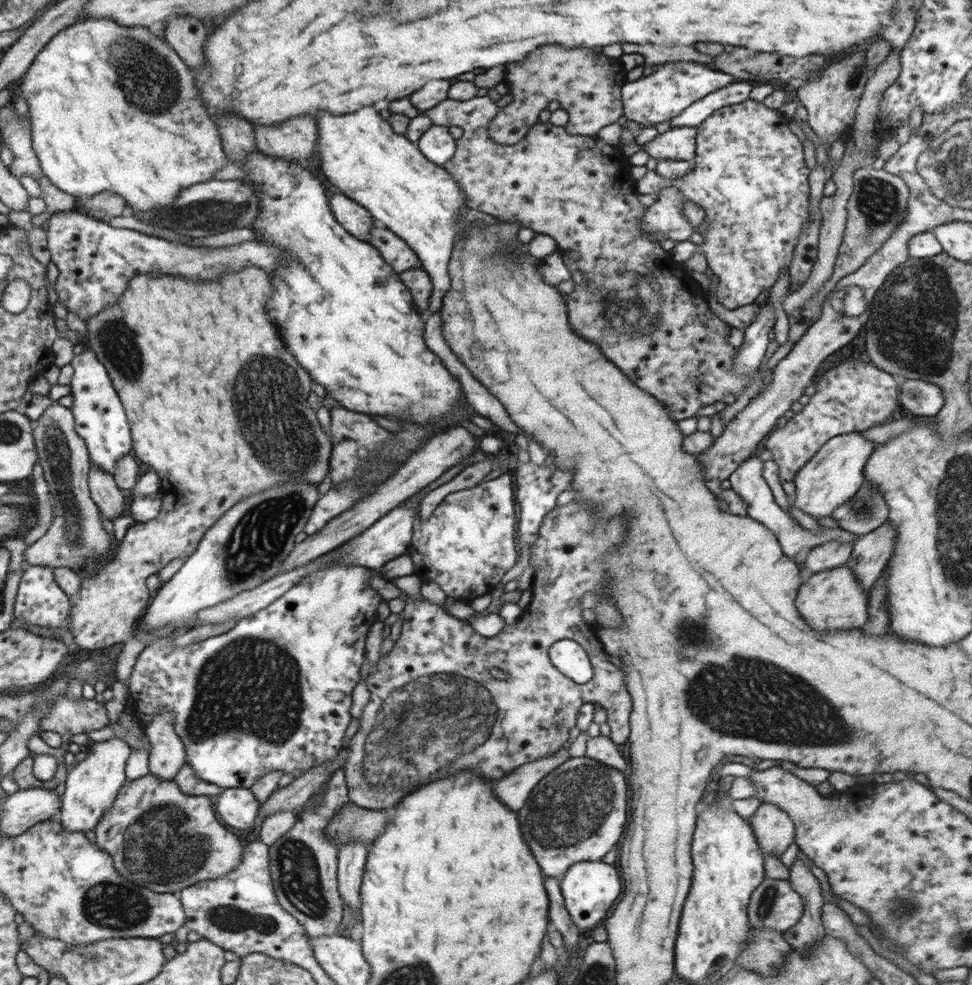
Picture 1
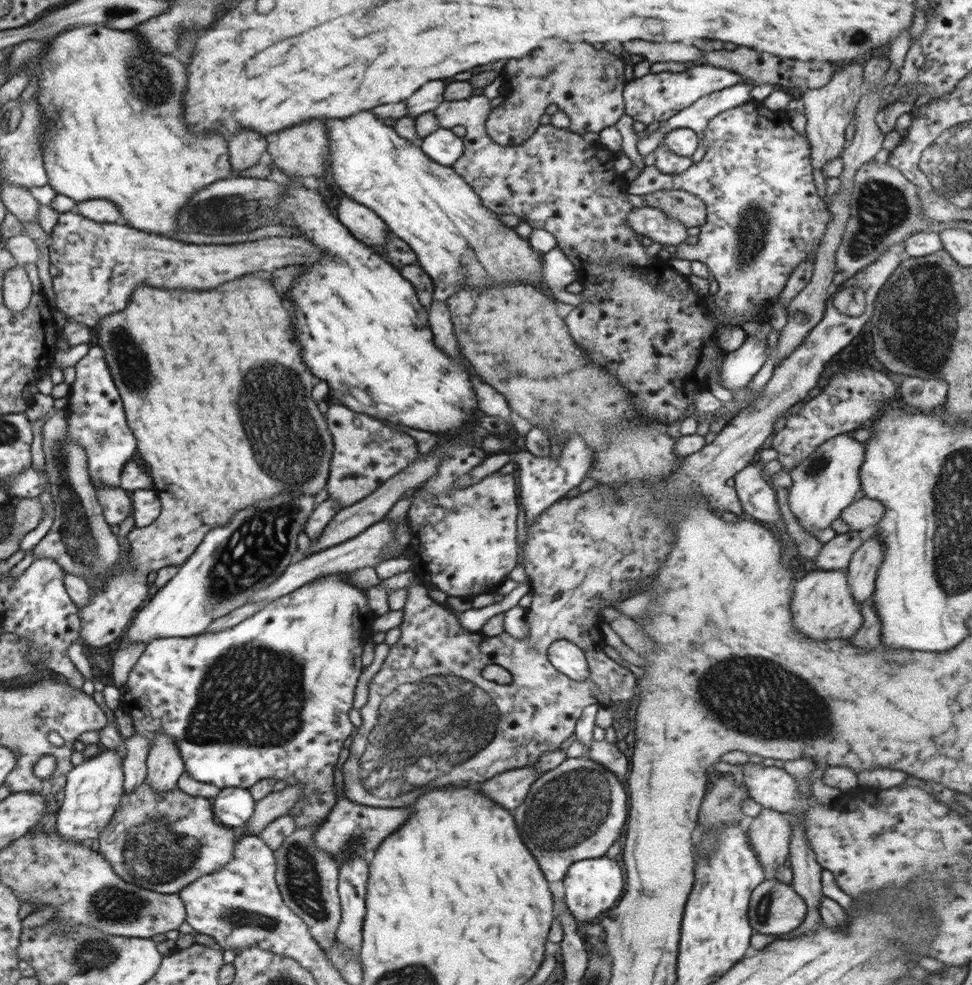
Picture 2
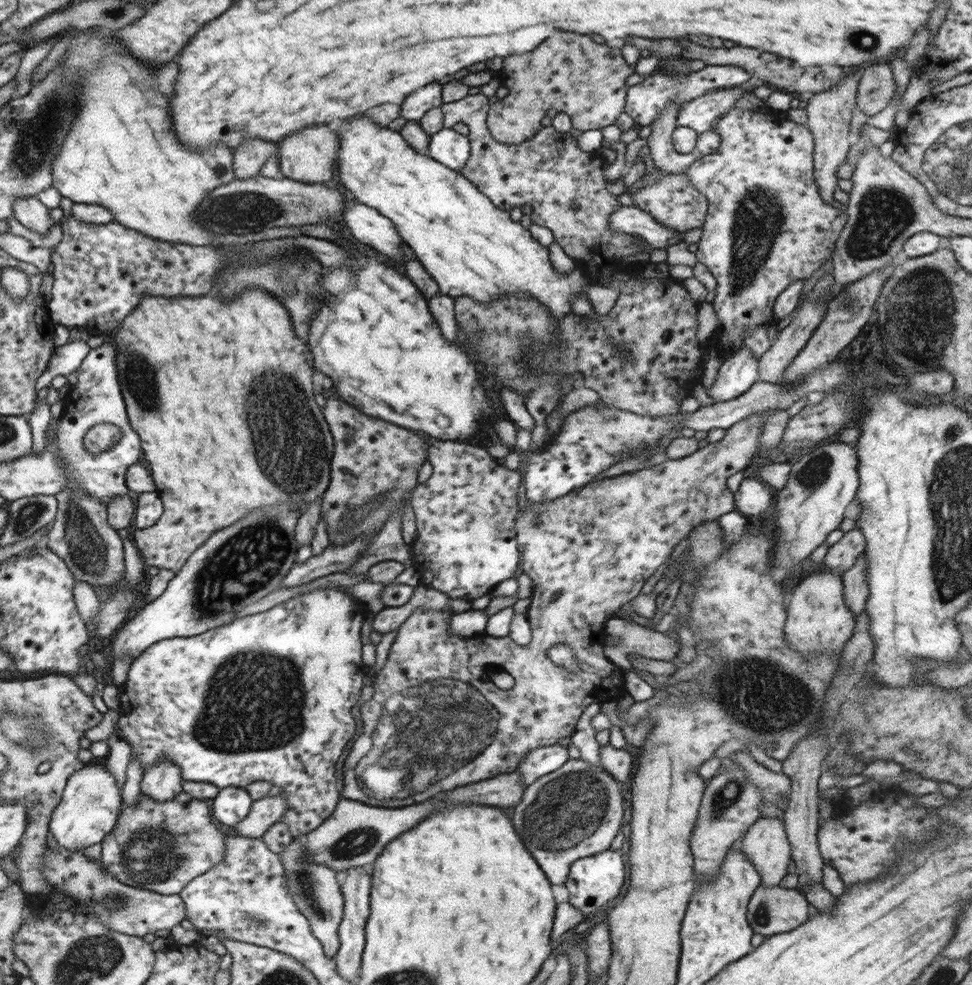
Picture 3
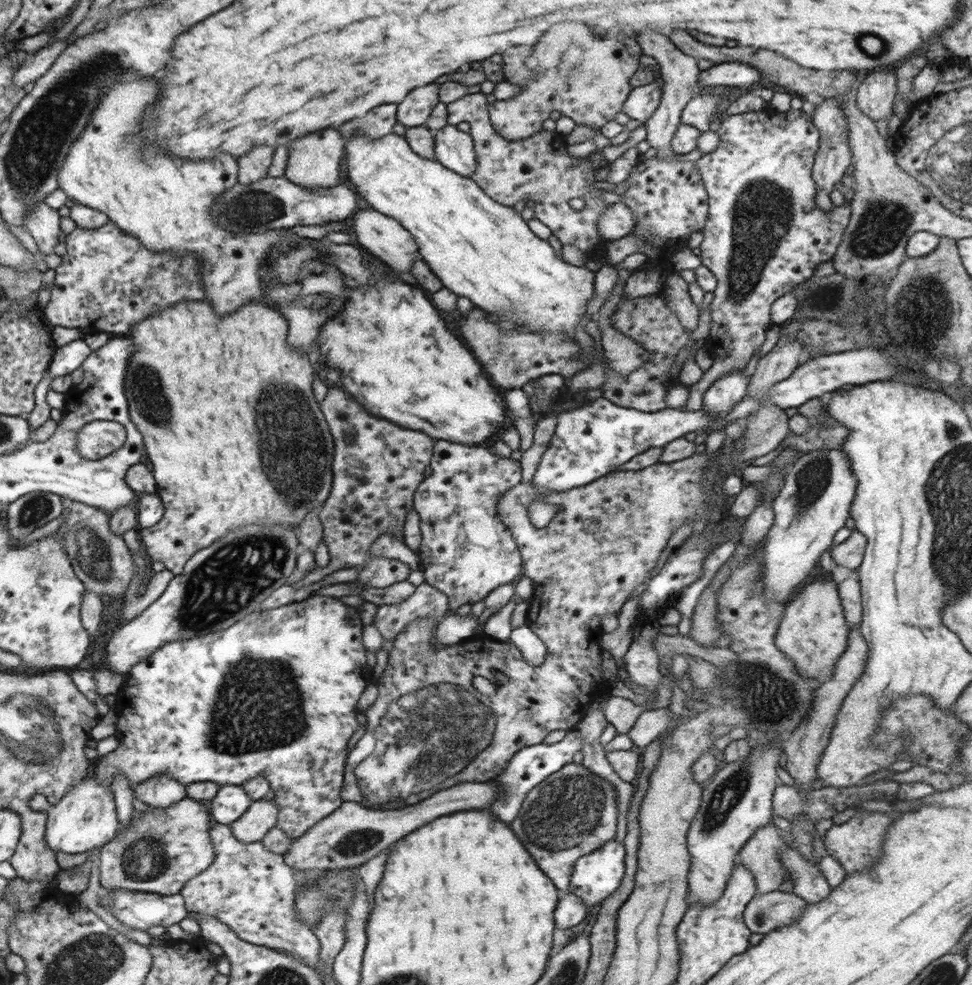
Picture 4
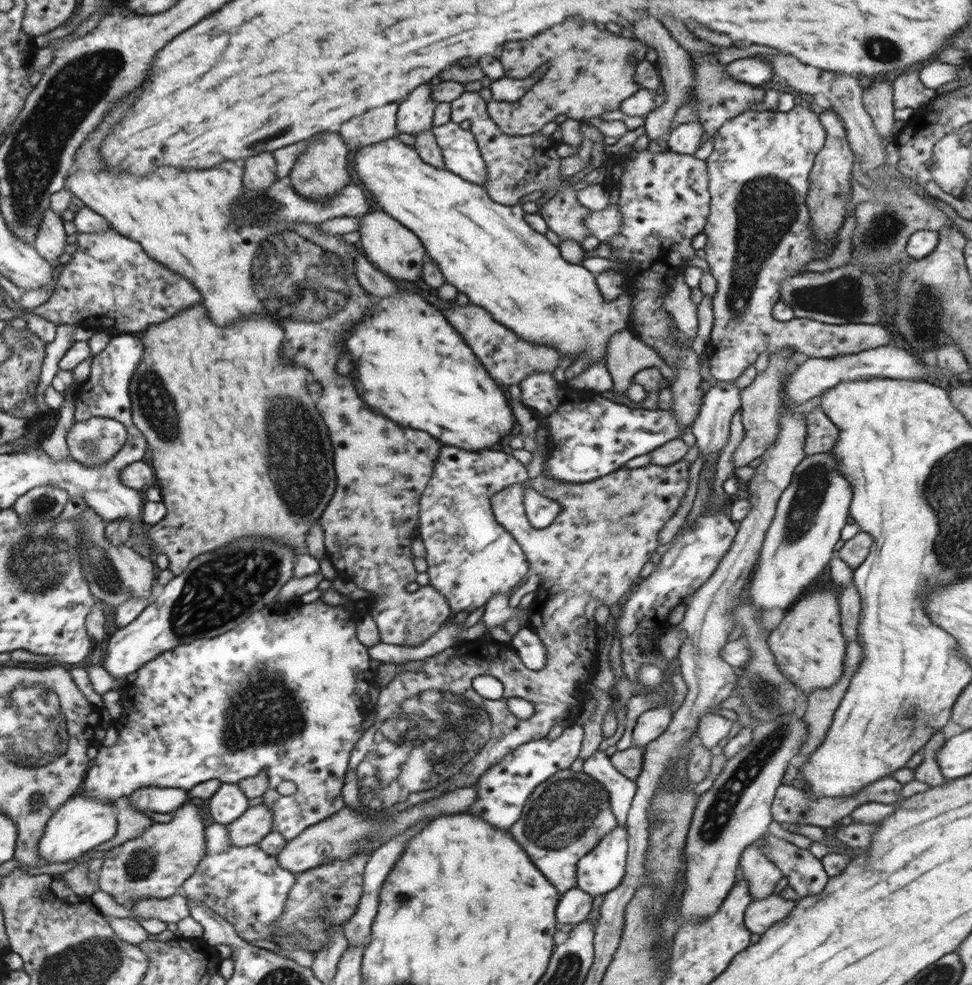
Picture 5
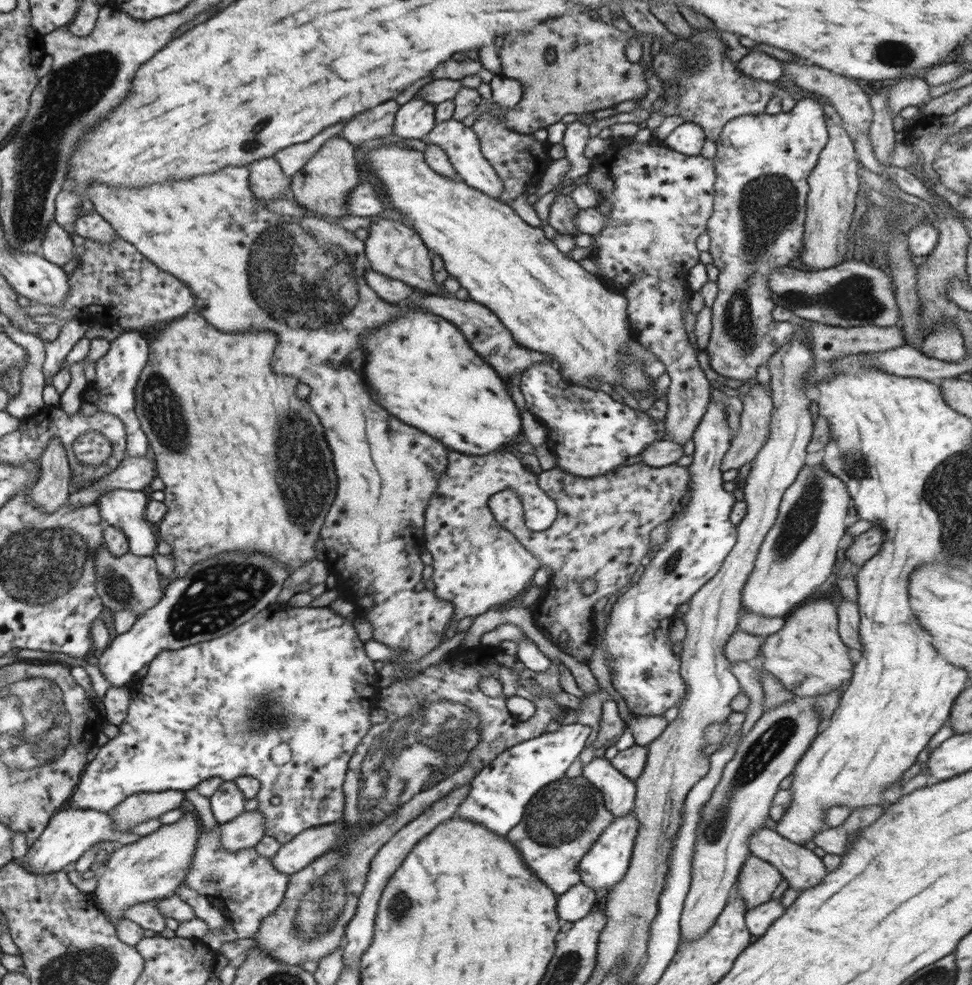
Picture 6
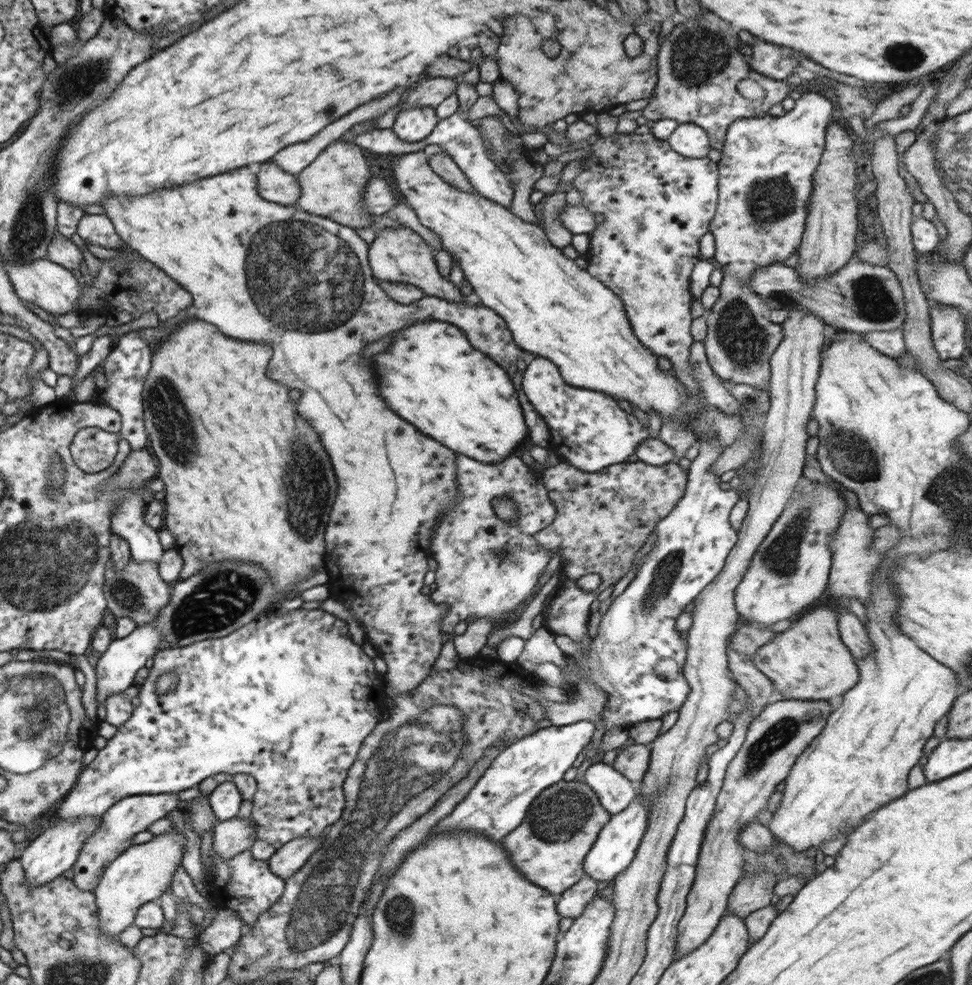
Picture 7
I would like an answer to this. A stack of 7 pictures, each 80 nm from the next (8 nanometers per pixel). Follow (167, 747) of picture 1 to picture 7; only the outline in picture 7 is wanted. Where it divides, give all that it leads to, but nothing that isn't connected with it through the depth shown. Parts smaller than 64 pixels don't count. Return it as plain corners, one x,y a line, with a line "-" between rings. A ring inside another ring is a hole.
162,793
127,796
116,802
101,816
103,822
101,822
99,830
88,839
88,842
84,843
84,848
73,868
75,873
72,881
81,889
93,892
98,886
102,870
132,845
132,838
138,832
144,832
150,824
175,810
178,801
178,793

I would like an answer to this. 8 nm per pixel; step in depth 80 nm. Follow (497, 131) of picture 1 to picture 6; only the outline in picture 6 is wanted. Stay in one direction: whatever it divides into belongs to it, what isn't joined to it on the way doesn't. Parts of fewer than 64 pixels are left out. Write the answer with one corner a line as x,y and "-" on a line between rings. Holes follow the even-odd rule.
568,8
568,12
556,20
548,20
548,24
540,24
534,32
518,34
508,32
506,42
500,48
501,76
518,80
522,83
522,100
514,109
504,110
497,104
491,105
490,114
496,117
508,131
518,134
532,135
536,130
546,129
561,121
567,114
593,114
604,108
616,108
621,102
628,100
642,100
646,98
649,90
644,76
644,68
652,67
652,39
649,34
638,34
630,26
628,31
620,31
614,25
608,25
599,18
586,16
580,8
-
631,38
642,44
642,56
638,63
632,63
626,59
626,42
-
548,48
554,48
555,59
547,59

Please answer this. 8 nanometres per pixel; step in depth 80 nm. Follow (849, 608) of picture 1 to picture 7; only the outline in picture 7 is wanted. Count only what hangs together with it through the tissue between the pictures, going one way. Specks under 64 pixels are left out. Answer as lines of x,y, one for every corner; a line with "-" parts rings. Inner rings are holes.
826,605
808,609
795,619
796,622
791,628
776,634
776,638
772,638
755,652
753,662
756,668
768,675
784,700
829,701
843,696
858,682
856,658
842,642
837,620
838,614

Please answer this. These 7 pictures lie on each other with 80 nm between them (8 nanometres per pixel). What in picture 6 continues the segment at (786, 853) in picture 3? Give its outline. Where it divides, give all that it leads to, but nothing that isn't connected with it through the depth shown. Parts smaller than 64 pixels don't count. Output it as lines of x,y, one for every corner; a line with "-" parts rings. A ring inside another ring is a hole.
750,853
734,889
745,900
748,910
768,902
782,880
781,872
773,864

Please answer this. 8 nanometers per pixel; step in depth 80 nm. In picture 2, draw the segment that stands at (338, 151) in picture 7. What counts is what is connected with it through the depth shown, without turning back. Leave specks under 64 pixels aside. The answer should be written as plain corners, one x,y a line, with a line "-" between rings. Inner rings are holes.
308,120
298,126
279,130
278,133
268,133
264,138
268,143
268,154
272,157
274,166
278,167
286,176
298,175
302,178
315,176
317,178
325,175
326,156
330,156
330,139
320,120

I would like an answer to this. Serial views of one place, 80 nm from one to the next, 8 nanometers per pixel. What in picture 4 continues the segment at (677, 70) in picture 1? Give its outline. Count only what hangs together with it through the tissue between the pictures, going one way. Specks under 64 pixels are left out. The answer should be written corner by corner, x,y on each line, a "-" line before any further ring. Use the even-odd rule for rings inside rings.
722,62
700,71
700,85
704,91
726,87
748,88
758,83
760,71
742,62
-
656,81
634,88
624,102
622,112
630,119
637,120
643,124
652,117
659,108
662,99
662,89

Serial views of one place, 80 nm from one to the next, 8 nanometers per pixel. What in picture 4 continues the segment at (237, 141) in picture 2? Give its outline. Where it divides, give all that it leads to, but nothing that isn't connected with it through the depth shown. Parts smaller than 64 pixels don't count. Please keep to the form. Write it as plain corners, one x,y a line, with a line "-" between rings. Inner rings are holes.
256,146
237,159
239,166
237,179
241,185
249,185
268,177
268,167
272,164
275,149
268,146

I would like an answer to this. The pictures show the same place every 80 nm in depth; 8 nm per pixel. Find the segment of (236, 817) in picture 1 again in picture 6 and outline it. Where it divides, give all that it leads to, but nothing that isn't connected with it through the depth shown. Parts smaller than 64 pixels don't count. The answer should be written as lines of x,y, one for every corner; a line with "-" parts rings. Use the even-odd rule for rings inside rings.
224,781
209,800
218,824
230,822
245,811
246,798
234,781

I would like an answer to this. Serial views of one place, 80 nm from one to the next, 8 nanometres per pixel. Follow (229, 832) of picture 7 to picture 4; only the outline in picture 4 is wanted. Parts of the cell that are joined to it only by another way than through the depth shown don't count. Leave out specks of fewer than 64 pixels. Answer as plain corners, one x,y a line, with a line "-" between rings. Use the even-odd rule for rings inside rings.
272,800
254,801
248,810
229,827
238,842
261,842
267,832
277,824
279,806

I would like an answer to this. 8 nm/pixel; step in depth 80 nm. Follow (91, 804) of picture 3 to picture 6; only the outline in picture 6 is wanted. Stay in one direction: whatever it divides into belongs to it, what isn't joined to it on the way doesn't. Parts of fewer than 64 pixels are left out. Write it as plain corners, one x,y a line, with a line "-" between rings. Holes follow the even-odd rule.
65,805
48,821
42,835
31,846
23,859
32,866
32,870
37,875
47,875
48,873
58,873
62,871
64,866
78,861
96,843
114,842
116,845
122,846
134,844
140,838
132,832
122,832
122,830
115,829
113,820
107,812

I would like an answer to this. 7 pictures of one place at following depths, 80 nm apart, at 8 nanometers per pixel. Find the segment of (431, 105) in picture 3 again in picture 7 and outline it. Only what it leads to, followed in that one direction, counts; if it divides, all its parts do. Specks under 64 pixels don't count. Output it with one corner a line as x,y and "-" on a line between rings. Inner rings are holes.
416,106
416,108
408,108
408,110
399,112
392,129
400,141
414,144
423,142
438,122
434,108

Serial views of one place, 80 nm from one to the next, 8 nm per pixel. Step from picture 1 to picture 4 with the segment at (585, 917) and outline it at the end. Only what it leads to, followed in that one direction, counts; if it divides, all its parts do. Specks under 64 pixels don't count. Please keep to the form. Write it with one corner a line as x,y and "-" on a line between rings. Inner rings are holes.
614,838
598,850
580,857
575,862
568,891
579,896
586,906
594,906
594,904
601,904
603,900
620,888
624,875
625,845

